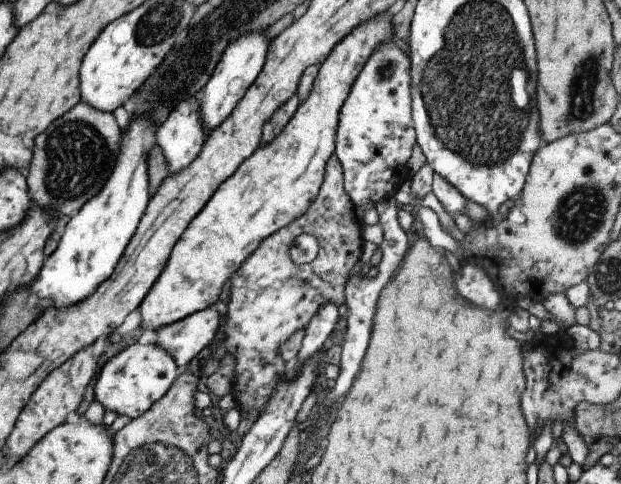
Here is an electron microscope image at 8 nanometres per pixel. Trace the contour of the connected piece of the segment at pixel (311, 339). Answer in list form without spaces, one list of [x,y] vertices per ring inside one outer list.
[[[330,302],[319,305],[316,313],[306,324],[305,334],[298,354],[294,359],[285,363],[284,380],[289,380],[299,370],[299,365],[304,358],[310,357],[310,354],[323,347],[326,337],[334,335],[333,327],[336,319],[338,319],[336,308],[337,305]]]

